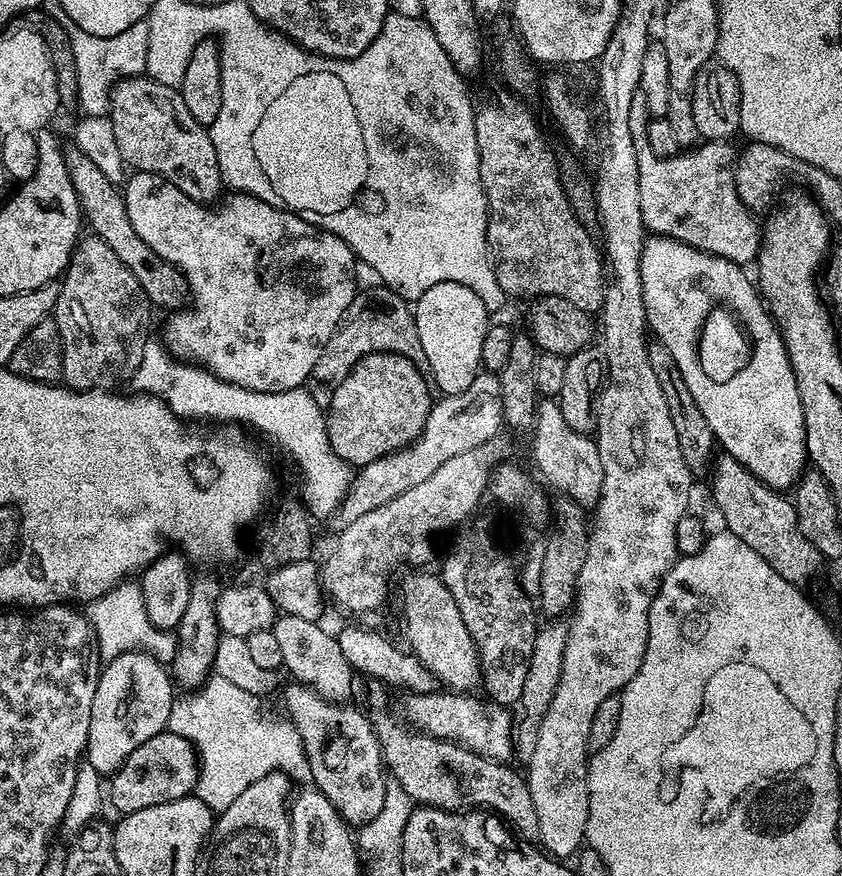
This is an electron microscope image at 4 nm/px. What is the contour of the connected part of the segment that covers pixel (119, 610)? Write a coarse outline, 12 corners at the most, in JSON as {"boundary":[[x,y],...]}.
{"boundary":[[139,583],[87,601],[105,661],[139,650],[166,666],[175,633],[147,617]]}

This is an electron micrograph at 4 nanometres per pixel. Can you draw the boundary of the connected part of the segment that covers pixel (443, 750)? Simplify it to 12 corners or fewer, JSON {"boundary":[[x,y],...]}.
{"boundary":[[369,685],[383,766],[412,797],[491,810],[539,841],[528,781],[413,730]]}

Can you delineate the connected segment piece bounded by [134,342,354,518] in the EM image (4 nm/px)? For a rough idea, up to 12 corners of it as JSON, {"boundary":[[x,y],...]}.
{"boundary":[[142,350],[134,384],[177,417],[245,420],[300,467],[304,507],[333,515],[353,469],[301,386],[246,390]]}

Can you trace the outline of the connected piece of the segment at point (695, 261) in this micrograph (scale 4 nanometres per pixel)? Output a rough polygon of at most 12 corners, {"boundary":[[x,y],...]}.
{"boundary":[[645,239],[647,327],[717,445],[808,460],[784,339],[743,267]]}

